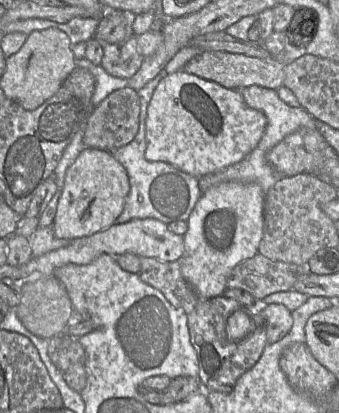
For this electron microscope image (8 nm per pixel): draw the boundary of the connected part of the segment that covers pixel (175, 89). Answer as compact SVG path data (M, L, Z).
M183 69L167 74L155 89L147 110L145 125L148 161L166 162L196 178L216 172L245 159L260 143L267 117L249 107L239 90L228 89Z

